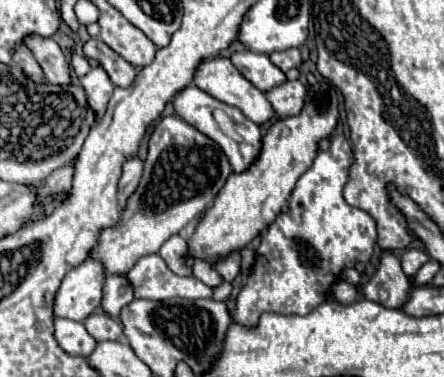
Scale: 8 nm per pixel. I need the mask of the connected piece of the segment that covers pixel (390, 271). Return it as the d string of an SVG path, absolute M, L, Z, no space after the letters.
M385 250L379 270L363 286L363 294L367 296L367 300L377 302L385 308L401 310L403 304L407 304L407 292L411 292L411 282L403 274L399 258L391 250Z

